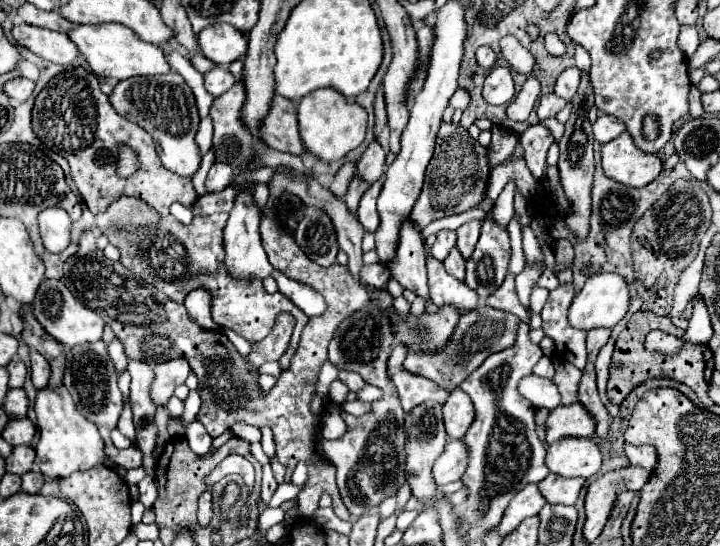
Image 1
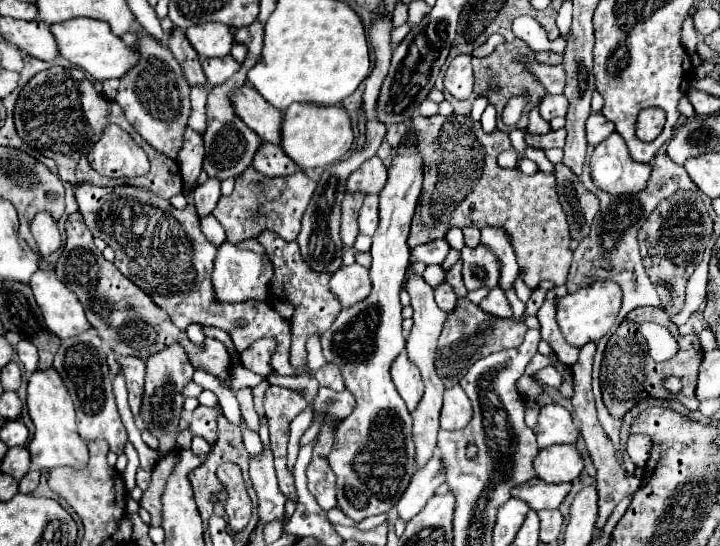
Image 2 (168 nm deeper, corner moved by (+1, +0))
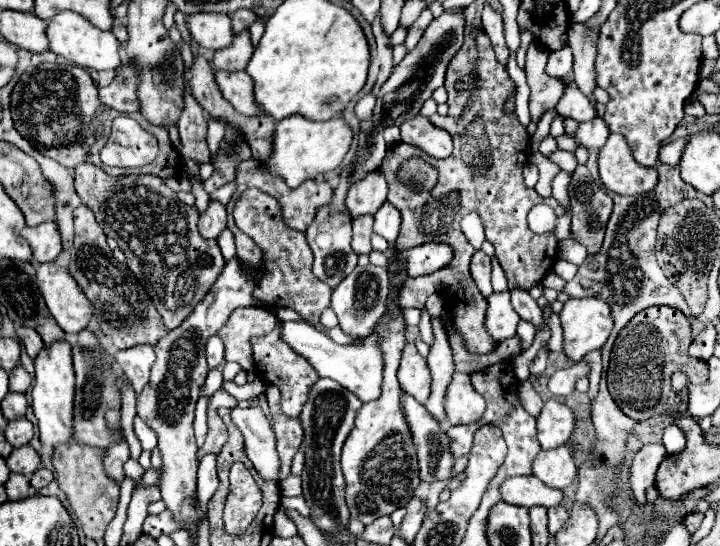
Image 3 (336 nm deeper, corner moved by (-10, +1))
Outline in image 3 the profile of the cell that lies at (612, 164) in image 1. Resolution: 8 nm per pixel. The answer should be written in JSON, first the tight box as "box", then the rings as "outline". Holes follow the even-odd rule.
{"box":[598,134,658,196],"outline":[[[610,134],[606,144],[600,148],[598,170],[604,188],[622,196],[650,192],[658,180],[656,168],[636,164],[620,134]]]}

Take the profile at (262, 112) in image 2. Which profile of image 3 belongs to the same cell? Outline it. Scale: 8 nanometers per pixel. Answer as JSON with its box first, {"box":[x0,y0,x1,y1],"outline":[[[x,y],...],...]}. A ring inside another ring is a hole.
{"box":[214,70,262,114],"outline":[[[214,70],[214,78],[222,96],[240,112],[240,114],[262,114],[256,112],[256,104],[252,104],[252,78],[246,72],[224,72]]]}

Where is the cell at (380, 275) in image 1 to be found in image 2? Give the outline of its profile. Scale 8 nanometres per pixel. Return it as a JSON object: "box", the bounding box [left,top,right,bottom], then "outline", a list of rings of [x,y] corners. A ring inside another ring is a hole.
{"box":[329,263,371,307],"outline":[[[353,263],[349,267],[343,265],[339,271],[333,273],[329,287],[339,297],[343,307],[349,307],[357,301],[363,301],[371,293],[369,269],[361,267],[357,263]]]}

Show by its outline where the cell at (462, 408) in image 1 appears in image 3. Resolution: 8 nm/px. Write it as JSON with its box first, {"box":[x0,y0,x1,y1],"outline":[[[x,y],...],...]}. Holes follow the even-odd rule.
{"box":[444,372,484,424],"outline":[[[454,372],[452,382],[446,388],[446,400],[444,400],[448,422],[454,424],[470,424],[480,420],[484,414],[484,398],[472,388],[470,376],[462,372]]]}

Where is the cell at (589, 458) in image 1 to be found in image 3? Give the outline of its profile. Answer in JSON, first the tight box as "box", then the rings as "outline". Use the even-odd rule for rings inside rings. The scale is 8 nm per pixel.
{"box":[532,446,578,490],"outline":[[[560,446],[554,450],[542,450],[532,462],[532,474],[542,480],[548,488],[564,490],[572,484],[578,474],[578,468],[572,458],[572,450],[568,446]]]}

